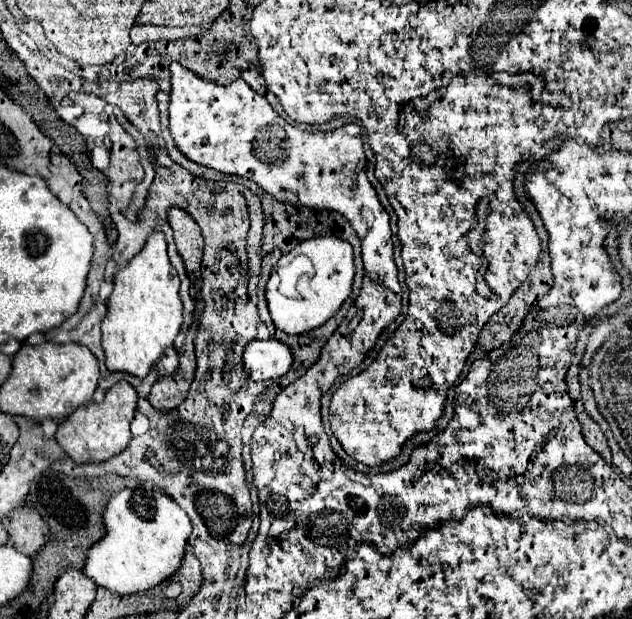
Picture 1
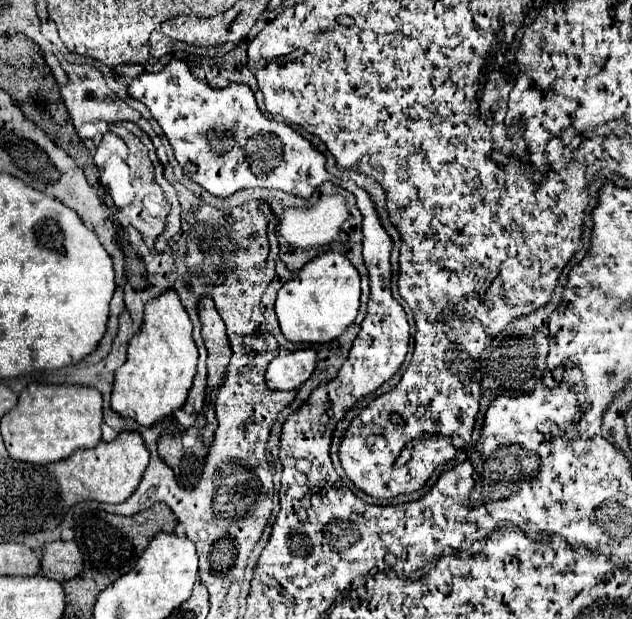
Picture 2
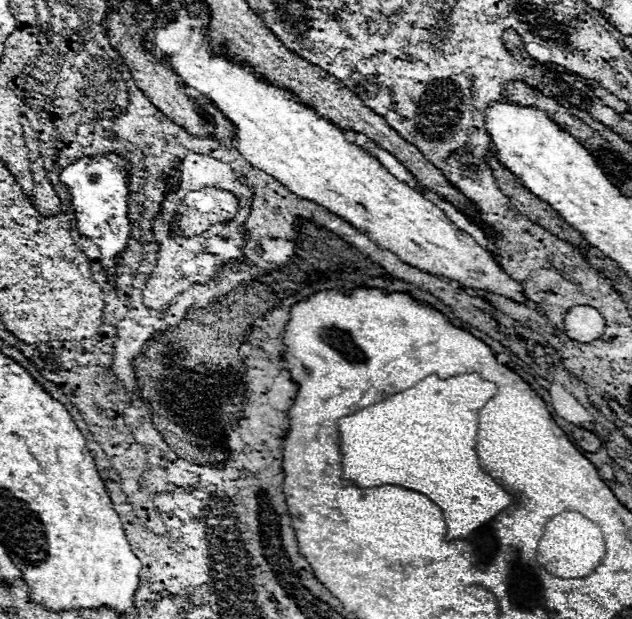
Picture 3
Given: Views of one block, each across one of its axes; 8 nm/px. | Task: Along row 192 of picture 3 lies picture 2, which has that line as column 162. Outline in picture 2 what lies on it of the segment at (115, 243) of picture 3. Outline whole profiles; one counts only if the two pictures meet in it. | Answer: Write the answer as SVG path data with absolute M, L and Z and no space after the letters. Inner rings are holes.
M170 60L170 64L166 64L164 70L156 74L144 72L136 76L128 86L128 96L144 102L150 108L152 116L172 144L176 160L184 168L184 174L218 198L228 198L238 190L254 186L274 188L300 198L310 198L316 186L332 180L332 176L324 168L324 156L288 124L268 120L260 112L254 94L246 84L230 84L222 90L216 90L210 88L206 82L196 80L184 60Z

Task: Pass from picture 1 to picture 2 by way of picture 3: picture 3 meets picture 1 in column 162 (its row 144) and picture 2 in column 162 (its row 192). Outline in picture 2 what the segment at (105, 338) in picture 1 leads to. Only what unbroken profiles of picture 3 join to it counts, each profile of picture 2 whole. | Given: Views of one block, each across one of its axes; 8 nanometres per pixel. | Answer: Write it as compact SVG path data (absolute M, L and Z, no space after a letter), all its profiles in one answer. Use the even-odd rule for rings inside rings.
M168 290L144 308L144 328L130 340L128 360L116 370L112 410L124 418L134 418L144 428L170 418L188 400L196 376L196 360L198 350L192 340L192 322L176 292Z

